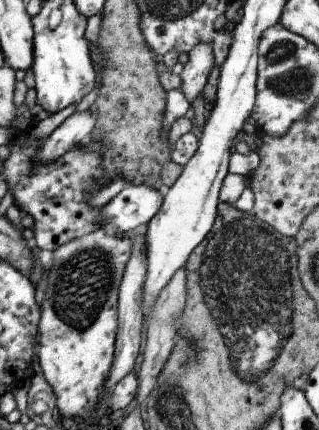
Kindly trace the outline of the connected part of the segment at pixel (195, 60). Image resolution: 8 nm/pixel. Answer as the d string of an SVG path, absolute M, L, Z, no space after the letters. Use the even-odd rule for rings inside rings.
M197 43L189 51L187 63L182 65L182 71L179 73L181 79L179 91L189 105L198 95L202 95L201 91L207 83L207 77L209 77L213 66L213 53L211 53L211 47L207 43Z

